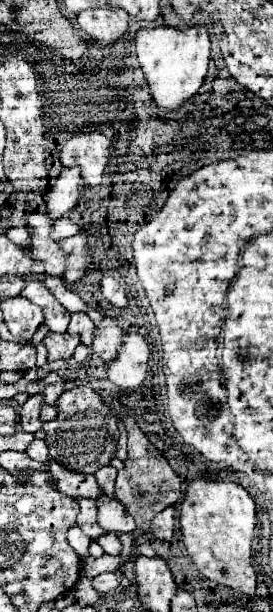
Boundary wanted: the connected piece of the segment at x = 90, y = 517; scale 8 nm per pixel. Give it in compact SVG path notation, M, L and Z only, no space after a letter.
M77 499L77 503L81 507L81 513L77 515L77 525L81 527L83 533L89 535L91 541L97 541L97 537L105 535L107 531L101 529L99 523L97 523L97 505L95 505L95 501L91 501L91 499Z

